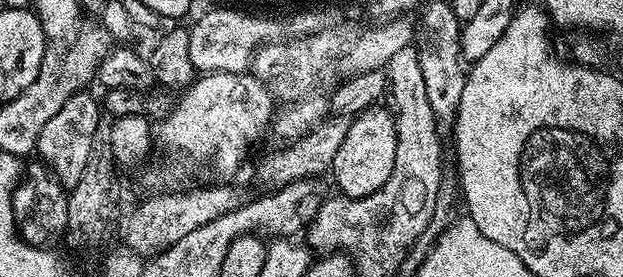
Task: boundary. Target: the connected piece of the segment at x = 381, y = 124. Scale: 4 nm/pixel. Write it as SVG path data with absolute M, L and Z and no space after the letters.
M376 104L364 114L356 115L351 121L351 128L345 134L345 140L337 156L333 156L330 177L335 177L339 185L338 193L344 198L364 198L377 192L389 180L397 160L397 128L395 116L390 109L382 110Z

